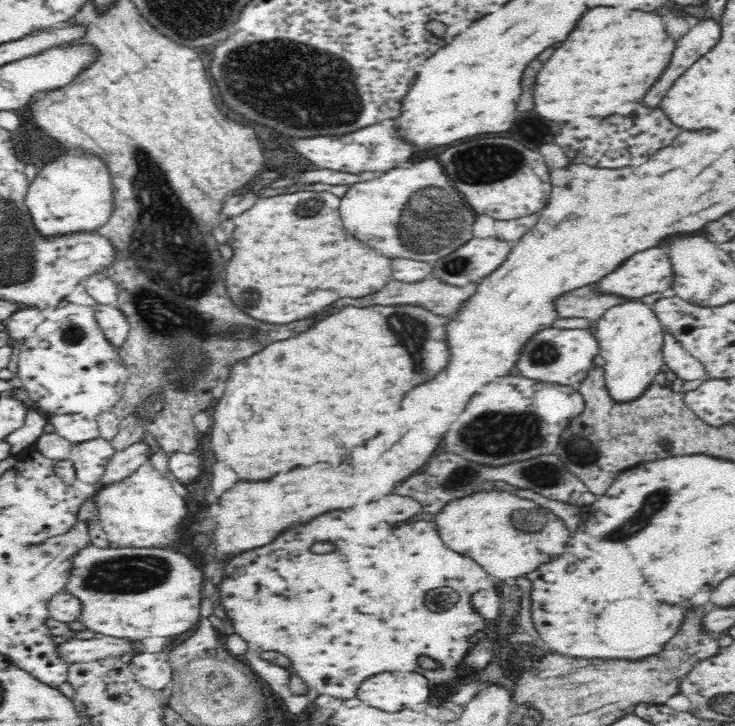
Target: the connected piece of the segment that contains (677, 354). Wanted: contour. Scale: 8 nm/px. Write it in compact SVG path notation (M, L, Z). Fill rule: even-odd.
M666 330L663 353L664 364L676 374L677 378L685 381L706 380L709 378L704 364L697 358L690 356L688 351L676 339L671 337Z

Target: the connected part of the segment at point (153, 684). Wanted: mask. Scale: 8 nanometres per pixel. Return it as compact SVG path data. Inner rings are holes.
M166 652L134 655L129 662L133 677L142 686L157 692L170 687L172 666L170 666L168 656L169 654L166 654Z

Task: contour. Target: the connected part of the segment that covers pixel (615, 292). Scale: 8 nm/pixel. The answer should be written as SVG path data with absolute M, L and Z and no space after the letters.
M652 248L652 250L644 250L640 254L630 256L626 262L622 262L622 266L614 268L610 274L600 278L593 285L593 290L595 294L605 297L642 300L646 297L659 296L668 288L672 288L672 282L674 282L674 275L670 274L670 262L666 254L660 248Z

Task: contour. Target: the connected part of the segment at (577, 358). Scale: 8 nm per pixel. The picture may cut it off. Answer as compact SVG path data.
M547 328L540 330L523 343L515 367L520 376L530 380L577 387L586 378L593 366L592 360L597 354L599 354L599 344L591 332L582 329Z

